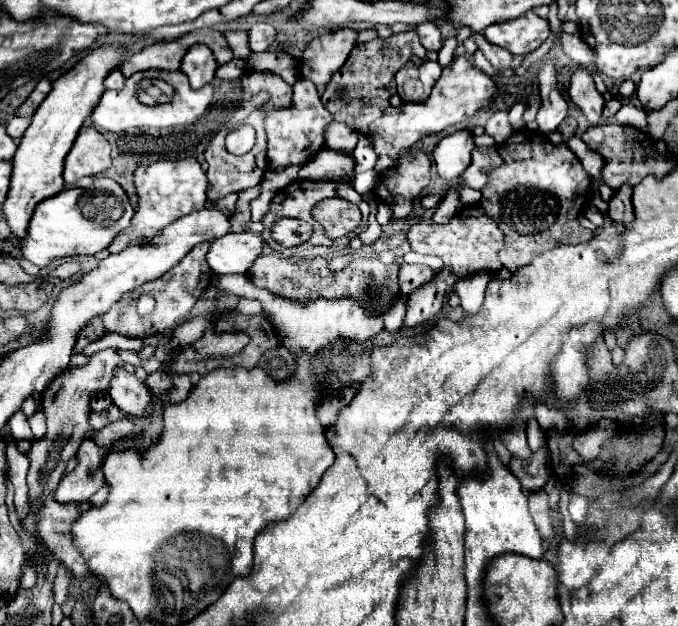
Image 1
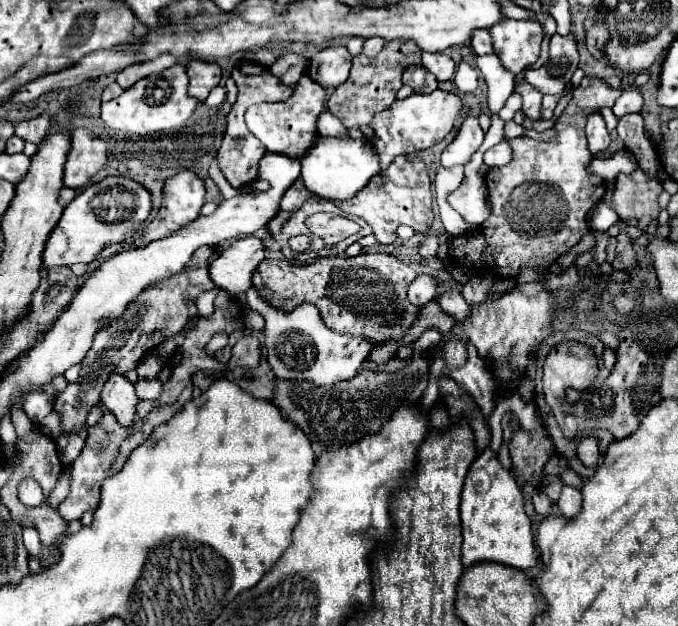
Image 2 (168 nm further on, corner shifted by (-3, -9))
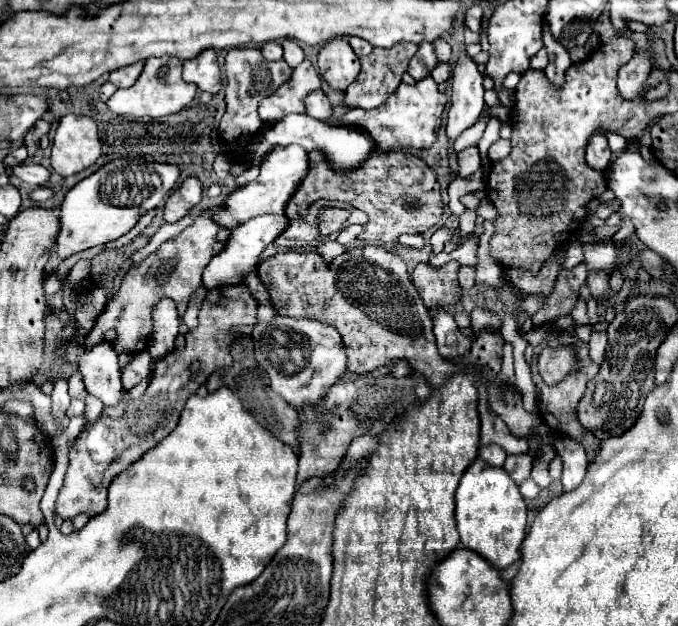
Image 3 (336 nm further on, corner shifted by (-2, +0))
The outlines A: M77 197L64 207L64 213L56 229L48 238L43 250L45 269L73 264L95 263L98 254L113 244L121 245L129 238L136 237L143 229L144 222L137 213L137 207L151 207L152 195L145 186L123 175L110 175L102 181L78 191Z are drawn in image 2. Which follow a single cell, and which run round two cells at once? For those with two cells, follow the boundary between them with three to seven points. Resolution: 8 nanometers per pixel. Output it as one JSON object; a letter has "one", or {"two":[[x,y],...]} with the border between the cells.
{"A":"one"}

